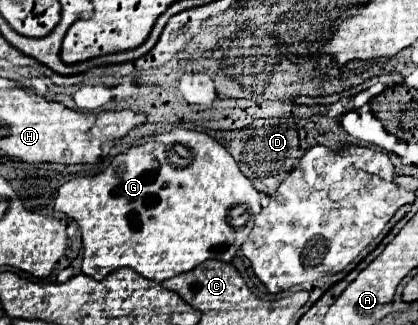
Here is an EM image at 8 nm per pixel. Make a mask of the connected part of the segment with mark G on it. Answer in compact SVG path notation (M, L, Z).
M173 128L161 136L149 138L145 144L133 146L123 154L117 154L111 164L97 176L89 176L89 178L73 178L69 182L65 182L59 190L57 190L57 198L55 198L55 210L63 212L67 216L71 216L83 234L83 274L91 276L93 280L103 280L107 274L111 274L113 270L121 268L121 266L129 266L135 272L139 272L141 276L155 280L155 282L163 282L167 278L173 278L177 274L189 272L193 270L197 264L205 262L205 260L223 260L223 262L231 262L231 258L237 254L237 250L241 248L241 244L247 240L251 228L253 228L253 220L255 216L261 212L261 194L253 188L251 180L245 178L237 166L237 162L233 160L233 156L209 134L197 132L197 130L187 130L187 128Z

